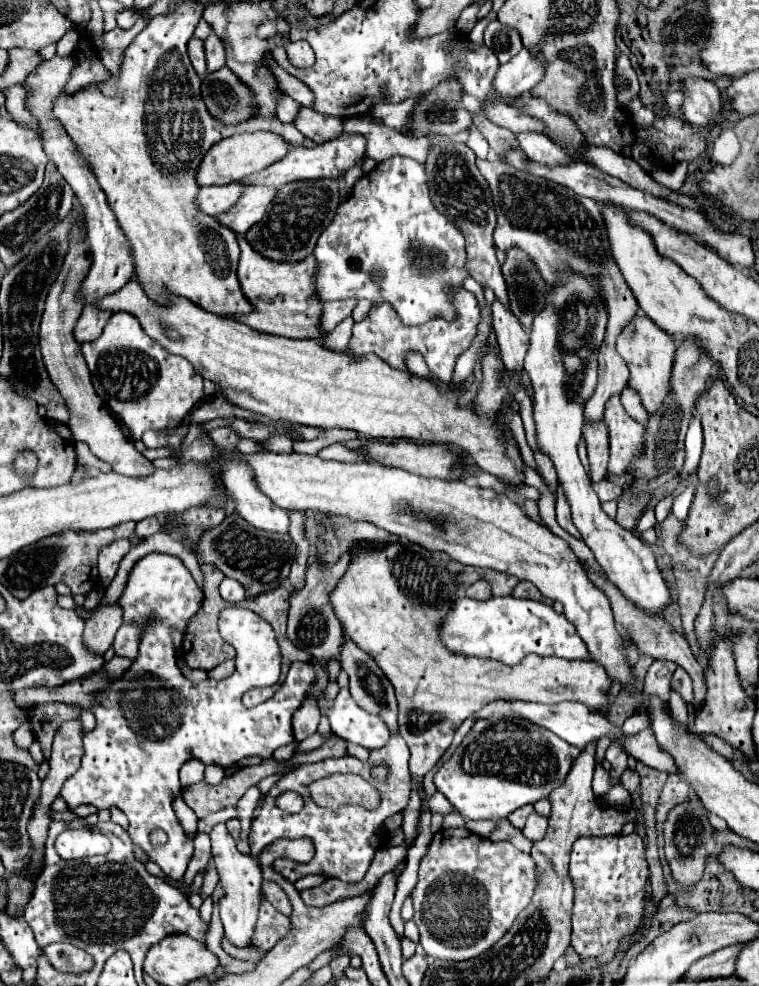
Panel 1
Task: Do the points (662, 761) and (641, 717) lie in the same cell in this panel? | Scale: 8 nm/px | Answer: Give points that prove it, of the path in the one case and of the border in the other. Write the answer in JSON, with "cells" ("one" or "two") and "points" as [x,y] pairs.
{"cells":"two","points":[[624,736],[633,736],[639,733],[639,731],[643,731],[643,729],[649,728]]}

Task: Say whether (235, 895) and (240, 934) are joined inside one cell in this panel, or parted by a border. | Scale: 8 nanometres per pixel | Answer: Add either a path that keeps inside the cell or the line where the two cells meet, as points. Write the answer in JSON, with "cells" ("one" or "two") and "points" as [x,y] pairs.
{"cells":"one","points":[[240,915]]}

